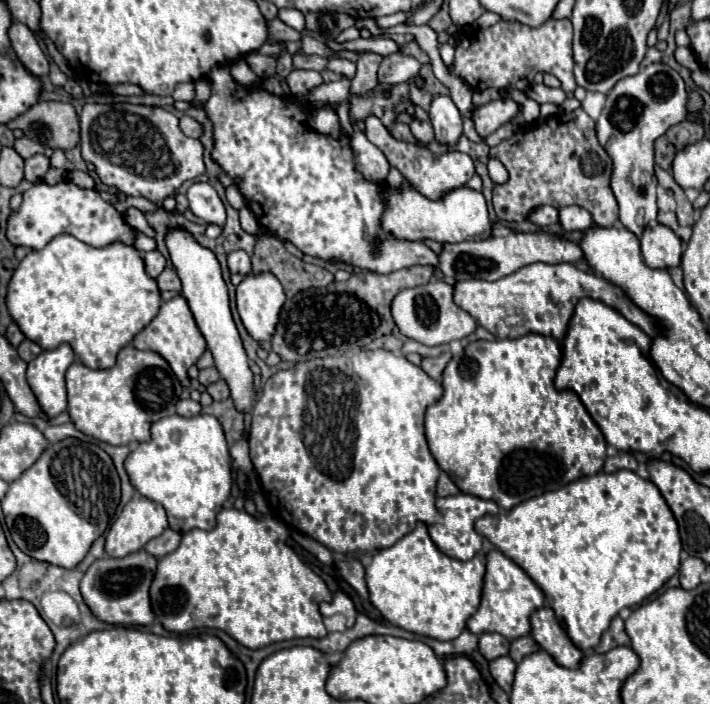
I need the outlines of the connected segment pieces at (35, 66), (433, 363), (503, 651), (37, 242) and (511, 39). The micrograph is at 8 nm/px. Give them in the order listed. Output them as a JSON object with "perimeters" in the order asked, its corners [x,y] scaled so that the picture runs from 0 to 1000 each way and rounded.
{"perimeters":[[[[17,31],[14,37],[14,60],[17,60],[17,68],[23,74],[23,82],[28,85],[28,91],[48,108],[48,111],[59,111],[59,108],[68,108],[70,102],[70,94],[68,94],[68,85],[48,51],[48,45],[37,37],[37,34],[28,34],[28,31]]],[[[625,500],[625,503],[614,506],[614,509],[594,509],[592,523],[594,523],[606,537],[611,537],[611,540],[617,543],[620,534],[623,534],[623,528],[625,528],[625,523],[628,523],[628,517],[634,514],[634,509],[637,509],[634,500]]],[[[682,898],[676,906],[676,915],[673,915],[673,923],[676,929],[685,935],[685,938],[696,938],[701,932],[713,932],[715,929],[715,909],[707,903],[707,901],[699,901],[699,898]]],[[[87,256],[82,261],[51,259],[42,270],[34,273],[34,284],[25,298],[17,298],[8,315],[8,338],[17,349],[37,349],[45,355],[59,355],[73,338],[85,332],[101,332],[110,341],[146,352],[161,344],[172,344],[189,349],[192,327],[183,324],[158,290],[144,284],[135,270],[118,270],[99,256]]],[[[707,28],[690,40],[673,40],[654,48],[642,63],[637,105],[648,108],[665,128],[730,125],[741,131],[755,102],[780,105],[797,131],[811,125],[806,85],[806,34],[803,28],[772,28],[761,40],[744,40],[721,28]]]]}

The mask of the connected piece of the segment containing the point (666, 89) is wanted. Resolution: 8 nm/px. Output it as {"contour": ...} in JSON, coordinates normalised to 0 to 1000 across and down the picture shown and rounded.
{"contour":[[[915,91],[896,108],[873,114],[856,131],[854,151],[839,173],[842,199],[865,230],[862,270],[873,290],[873,315],[896,335],[904,335],[907,321],[924,313],[921,199],[966,168],[966,139],[966,119],[952,99],[935,91]]]}

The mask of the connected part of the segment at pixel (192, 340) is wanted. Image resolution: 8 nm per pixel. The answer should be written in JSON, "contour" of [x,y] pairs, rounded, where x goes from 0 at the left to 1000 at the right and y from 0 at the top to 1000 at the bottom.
{"contour":[[[245,420],[242,426],[231,429],[223,440],[223,446],[217,449],[217,455],[197,469],[189,483],[186,491],[194,497],[214,497],[223,500],[242,523],[242,528],[251,534],[254,543],[259,543],[265,548],[265,523],[270,517],[276,517],[276,511],[285,506],[285,500],[290,497],[290,483],[285,477],[285,472],[279,469],[279,460],[268,443],[265,429],[259,426],[259,420]]]}

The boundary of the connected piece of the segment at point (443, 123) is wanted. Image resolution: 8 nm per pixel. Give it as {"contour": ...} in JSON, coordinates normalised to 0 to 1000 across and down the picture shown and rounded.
{"contour":[[[617,136],[606,151],[606,173],[611,179],[614,202],[639,207],[651,193],[651,165],[634,136]]]}

